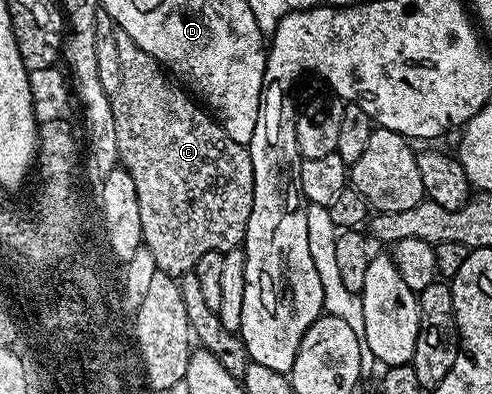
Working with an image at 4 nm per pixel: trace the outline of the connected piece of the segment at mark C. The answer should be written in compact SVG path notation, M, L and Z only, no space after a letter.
M118 32L116 49L120 56L120 88L112 95L112 116L116 116L116 144L121 169L136 180L142 244L152 256L156 256L159 270L173 276L189 274L204 252L227 252L239 249L245 243L254 191L250 151L229 138L221 121L211 117L189 93L186 95L162 63L148 56L136 40Z

